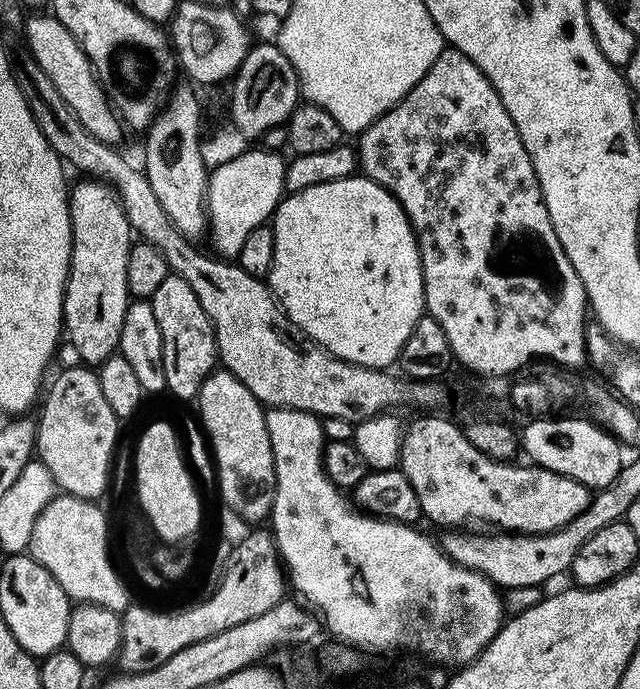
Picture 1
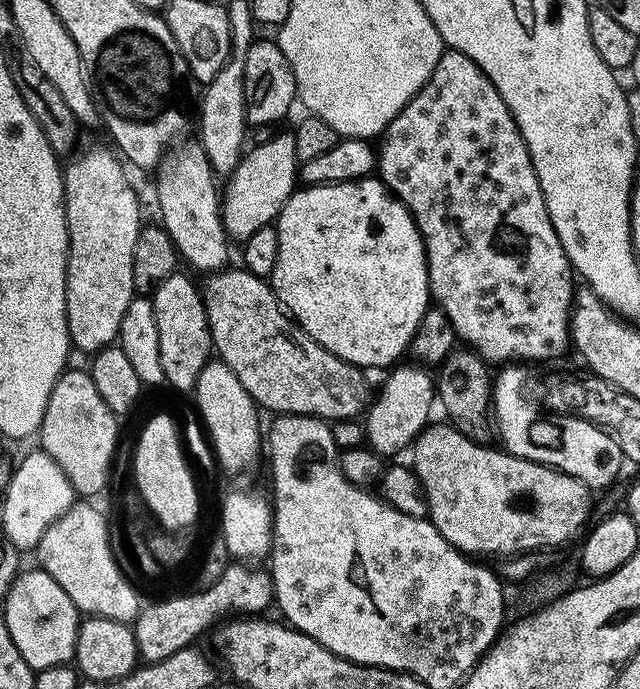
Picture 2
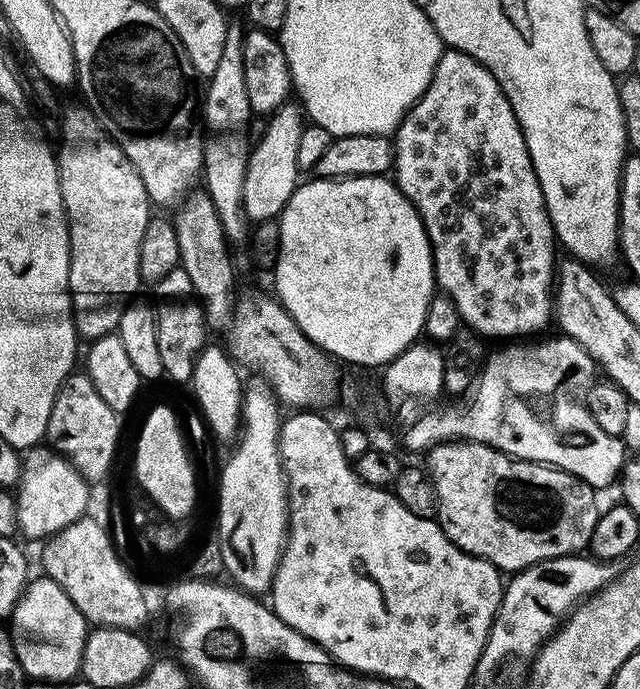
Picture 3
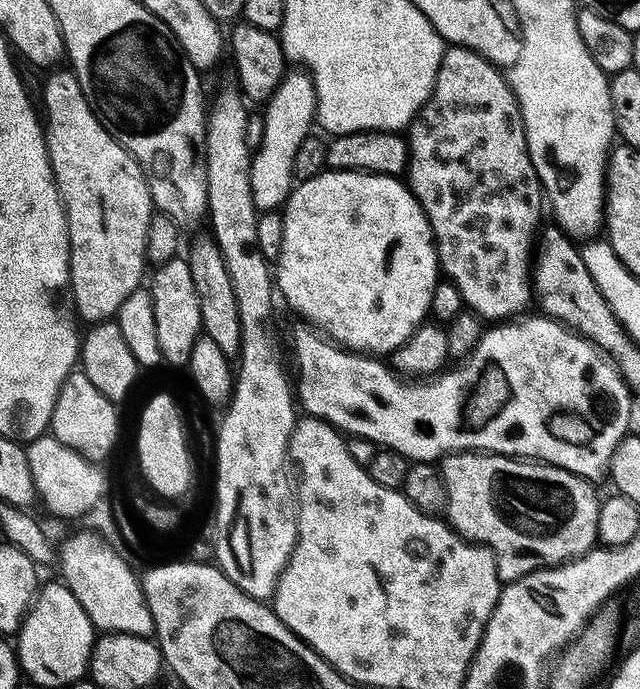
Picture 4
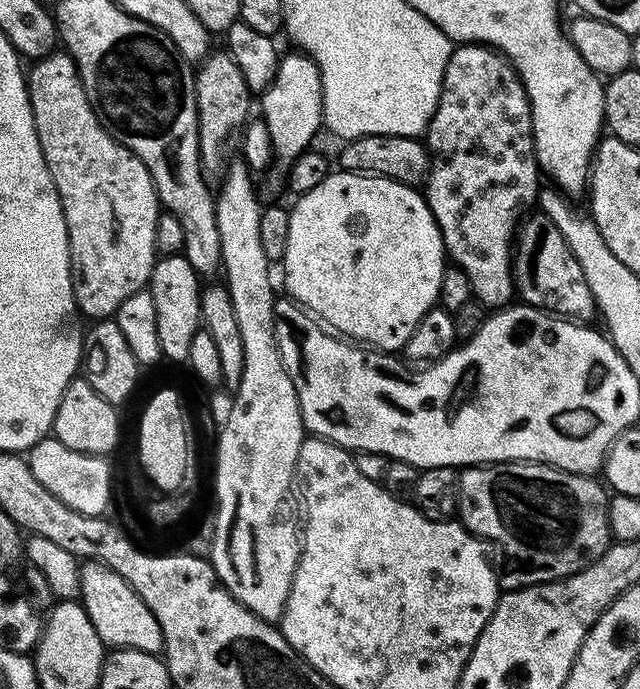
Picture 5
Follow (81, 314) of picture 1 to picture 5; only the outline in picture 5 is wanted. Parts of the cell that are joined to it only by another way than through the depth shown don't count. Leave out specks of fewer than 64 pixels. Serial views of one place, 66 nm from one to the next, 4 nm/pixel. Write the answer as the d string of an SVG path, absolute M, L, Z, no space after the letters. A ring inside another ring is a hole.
M57 50L51 56L39 57L33 64L36 65L32 72L30 68L26 76L28 97L32 103L38 142L54 178L66 218L68 252L72 255L72 293L76 295L76 306L85 317L112 318L130 294L147 289L148 280L152 277L152 268L158 259L156 227L162 215L160 200L144 163L130 149L119 144L100 123L71 55Z

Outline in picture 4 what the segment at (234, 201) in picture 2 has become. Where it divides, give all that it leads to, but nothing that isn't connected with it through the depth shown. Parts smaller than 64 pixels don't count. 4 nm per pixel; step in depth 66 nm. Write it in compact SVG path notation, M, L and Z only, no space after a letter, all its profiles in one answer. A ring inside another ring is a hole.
M292 70L285 75L276 93L266 101L264 112L264 142L252 157L250 184L257 209L276 210L287 201L294 187L292 162L298 150L309 139L308 132L317 123L316 87L304 70Z

